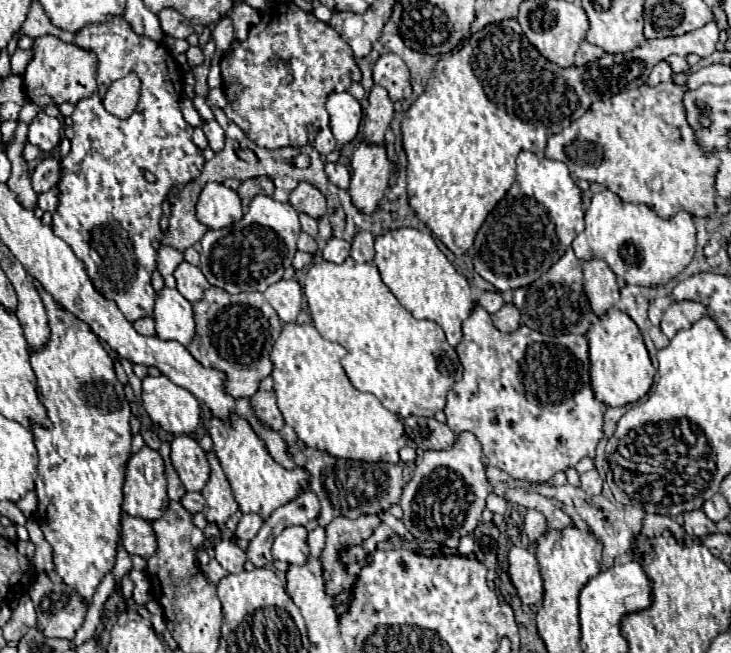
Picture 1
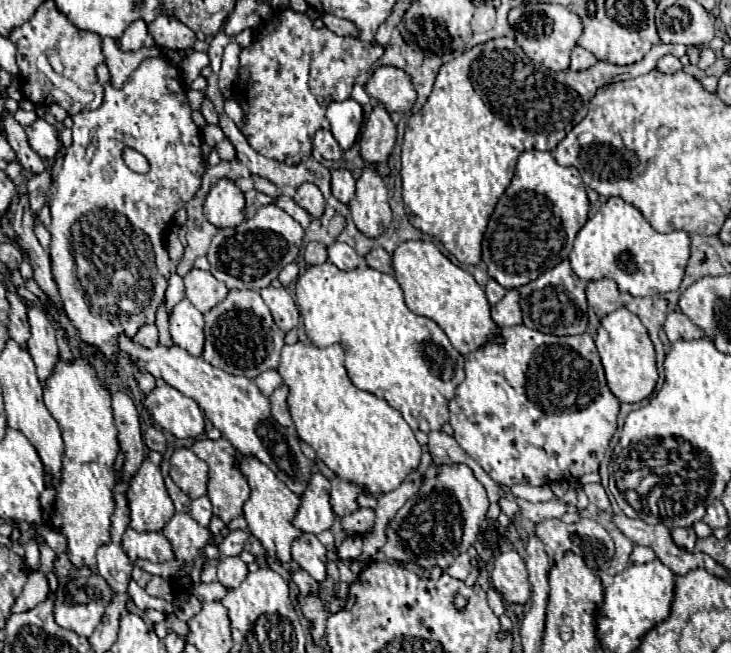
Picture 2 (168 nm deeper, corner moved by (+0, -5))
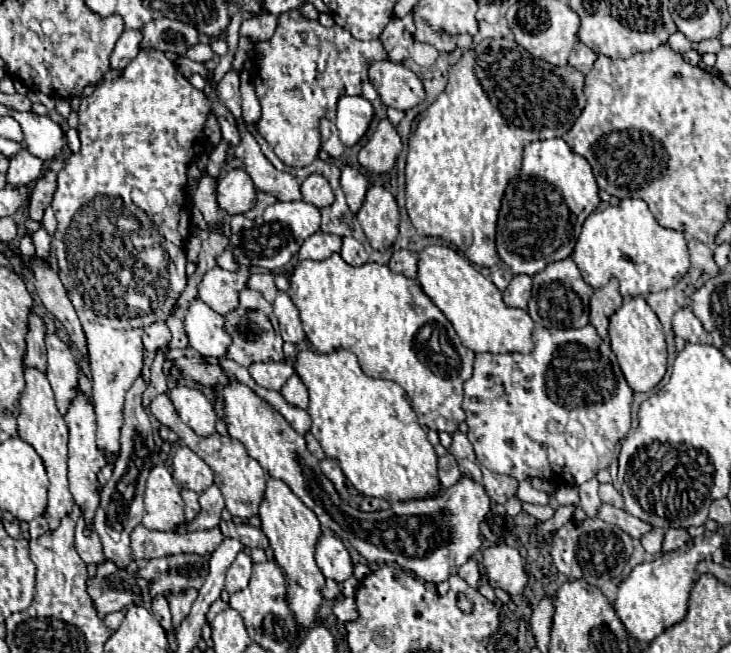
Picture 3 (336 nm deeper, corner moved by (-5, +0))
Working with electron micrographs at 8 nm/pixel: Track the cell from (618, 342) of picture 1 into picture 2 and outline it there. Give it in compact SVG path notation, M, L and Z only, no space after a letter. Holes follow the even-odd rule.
M618 308L616 312L608 314L597 329L594 342L606 372L608 388L620 402L642 402L652 394L658 380L654 346L636 314L626 308Z

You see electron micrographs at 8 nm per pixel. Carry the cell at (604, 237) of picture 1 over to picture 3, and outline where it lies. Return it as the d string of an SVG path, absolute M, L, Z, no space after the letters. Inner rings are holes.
M623 199L617 207L591 213L583 223L571 259L593 289L603 287L611 277L619 279L621 295L647 295L669 289L689 269L689 251L683 233L663 229L641 199Z

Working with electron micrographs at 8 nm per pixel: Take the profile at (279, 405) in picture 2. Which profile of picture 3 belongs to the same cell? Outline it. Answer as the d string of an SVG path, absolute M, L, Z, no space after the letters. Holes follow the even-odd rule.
M297 373L285 383L285 387L281 389L281 395L283 395L291 405L297 405L297 407L301 407L301 409L307 409L309 393L305 391L305 383L301 383L301 377L299 377Z

